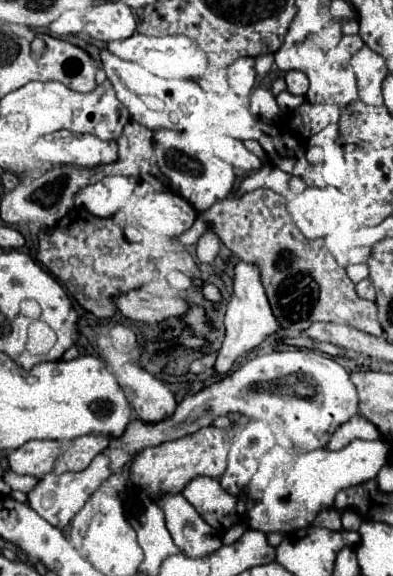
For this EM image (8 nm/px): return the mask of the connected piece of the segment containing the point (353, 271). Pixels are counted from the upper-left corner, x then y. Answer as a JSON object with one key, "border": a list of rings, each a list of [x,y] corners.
{"border":[[[349,265],[347,267],[347,275],[353,283],[359,283],[361,279],[367,279],[369,277],[369,271],[367,271],[367,265]]]}

